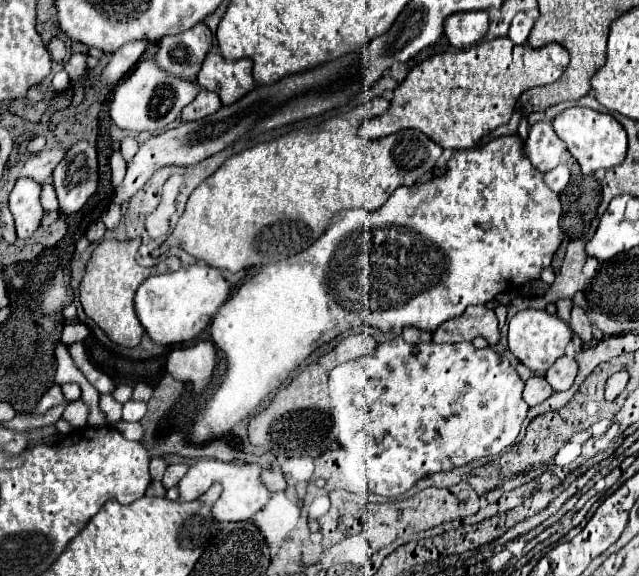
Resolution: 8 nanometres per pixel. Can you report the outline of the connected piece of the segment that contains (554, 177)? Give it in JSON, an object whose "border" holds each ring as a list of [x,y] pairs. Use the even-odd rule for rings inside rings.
{"border":[[[560,163],[556,169],[552,169],[552,171],[548,171],[544,175],[544,183],[550,185],[550,189],[554,193],[560,193],[568,185],[568,179],[570,179],[570,171],[568,171],[568,167],[564,163]]]}

